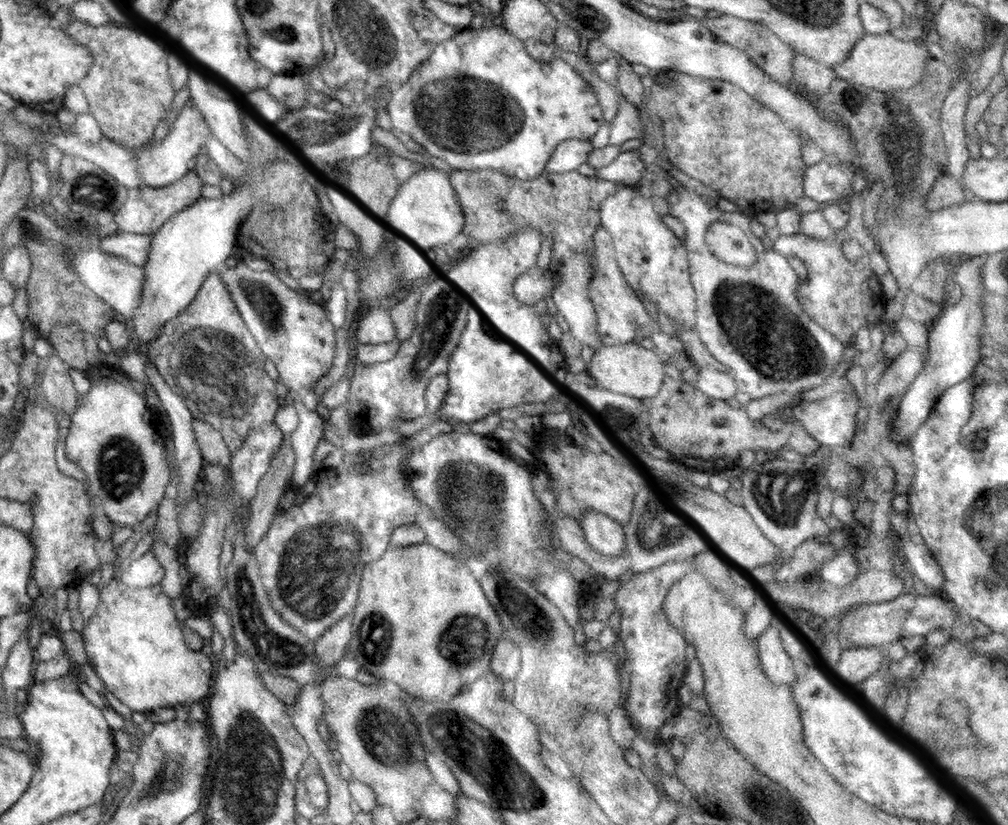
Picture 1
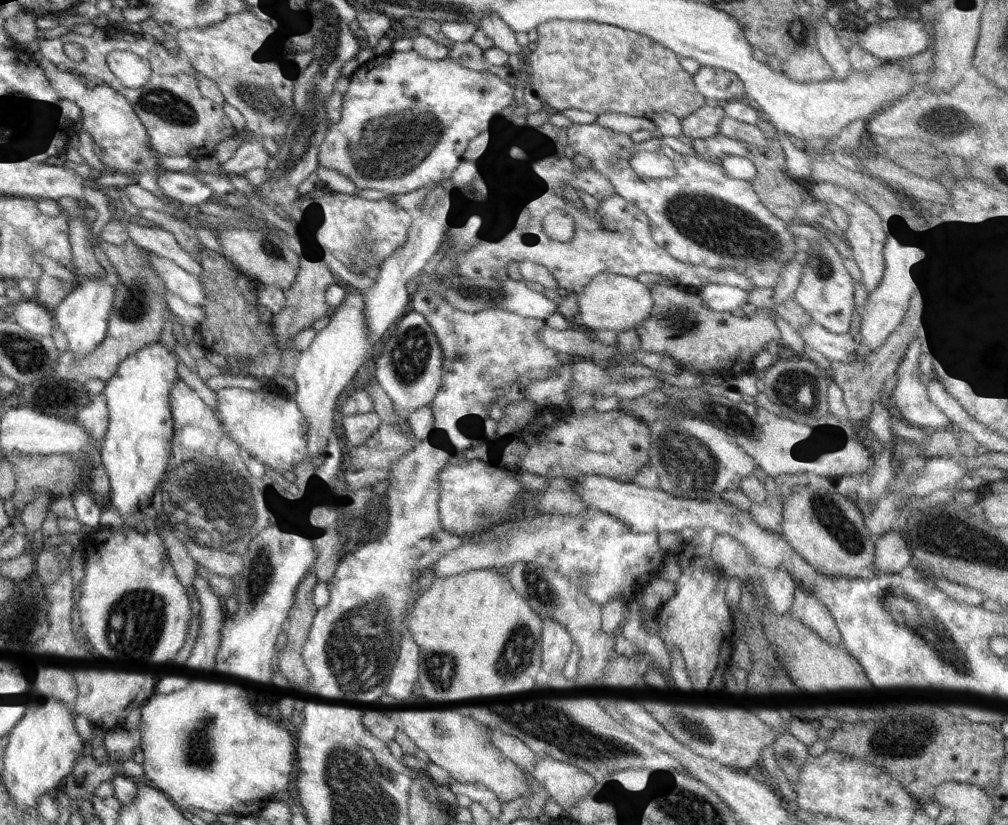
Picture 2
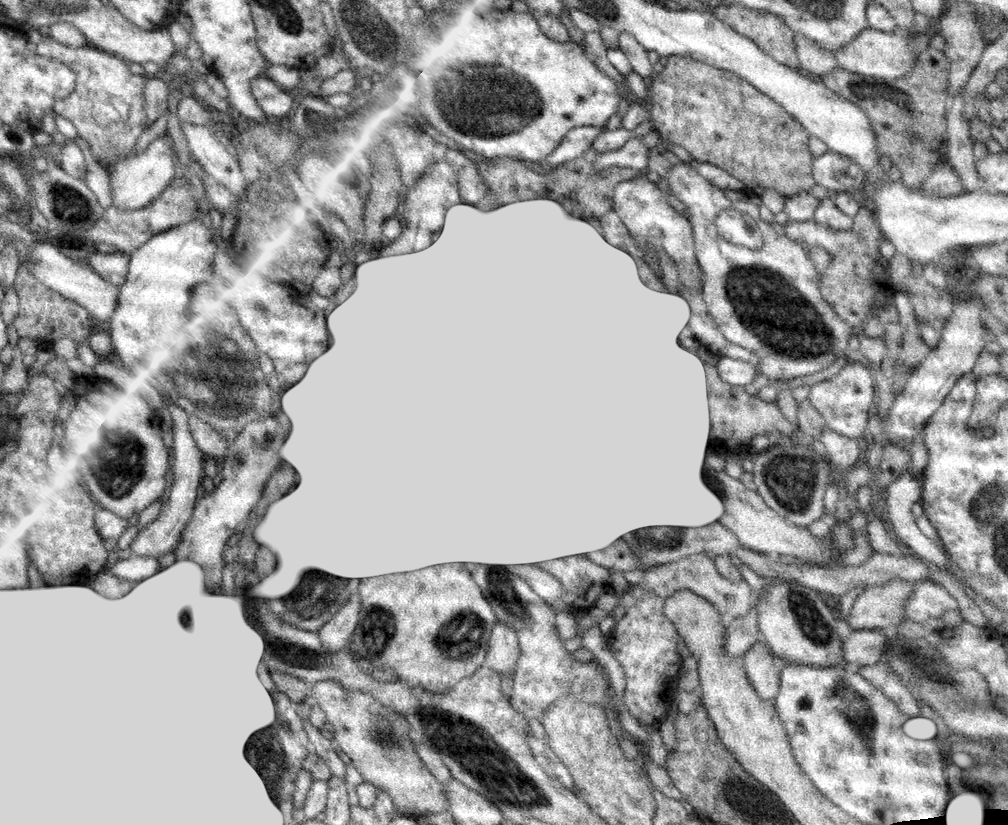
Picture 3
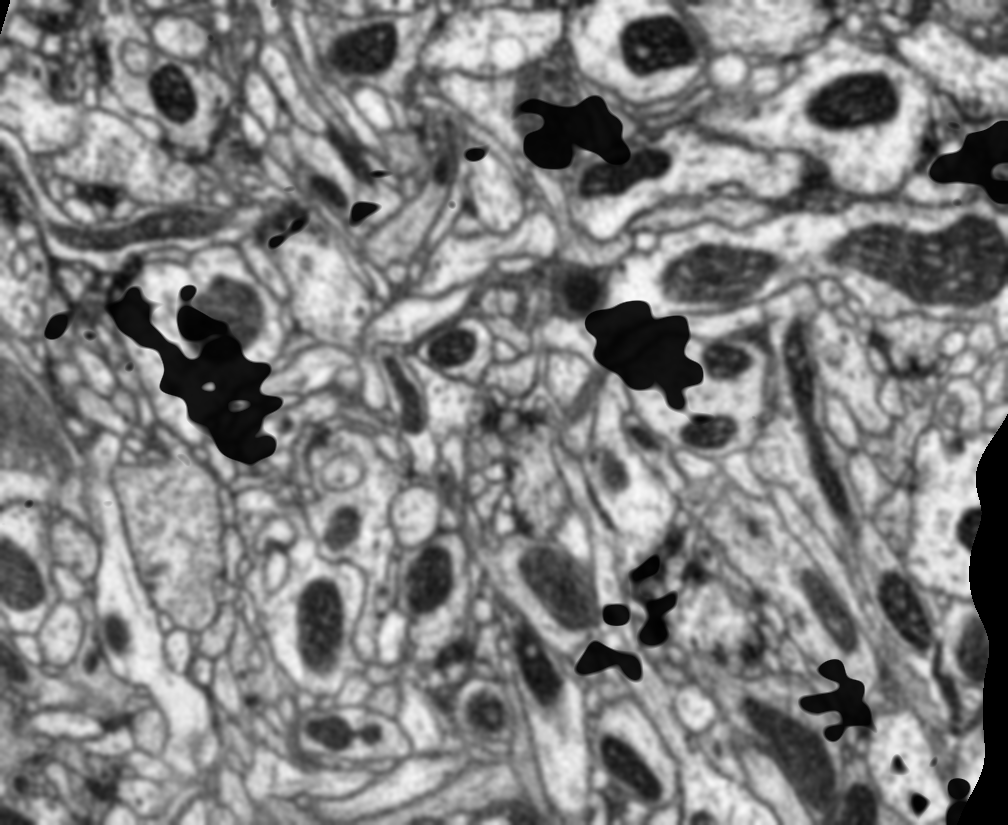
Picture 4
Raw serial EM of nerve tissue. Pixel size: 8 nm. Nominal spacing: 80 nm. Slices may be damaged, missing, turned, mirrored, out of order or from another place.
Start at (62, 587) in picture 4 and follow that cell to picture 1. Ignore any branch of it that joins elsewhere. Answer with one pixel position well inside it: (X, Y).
(812, 79)

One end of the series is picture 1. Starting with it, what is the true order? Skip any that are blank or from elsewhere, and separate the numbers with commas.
1, 3, 2, 4

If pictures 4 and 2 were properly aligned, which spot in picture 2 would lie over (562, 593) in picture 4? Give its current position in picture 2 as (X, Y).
(693, 458)

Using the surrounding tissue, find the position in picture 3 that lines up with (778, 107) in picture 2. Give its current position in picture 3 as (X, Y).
(886, 209)

